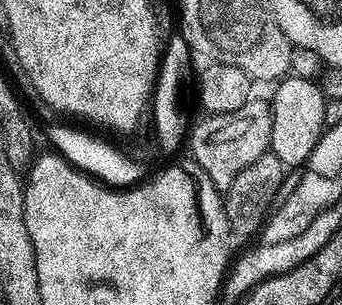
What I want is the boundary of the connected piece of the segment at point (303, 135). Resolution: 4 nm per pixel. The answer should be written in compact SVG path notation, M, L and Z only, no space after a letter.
M295 76L283 79L276 88L272 98L270 97L272 108L270 152L274 156L278 156L278 160L282 160L285 168L303 167L307 163L310 152L314 152L318 140L325 132L323 124L323 108L326 101L324 91L313 79Z

